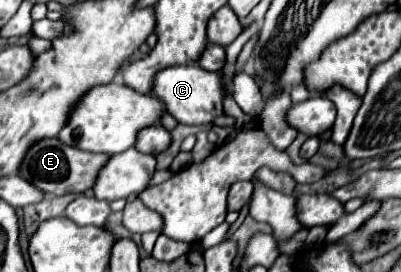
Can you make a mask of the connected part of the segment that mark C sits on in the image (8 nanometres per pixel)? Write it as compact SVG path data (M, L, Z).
M177 64L157 72L151 94L165 104L165 110L181 124L211 124L223 114L223 80L219 72L205 72L197 64Z

